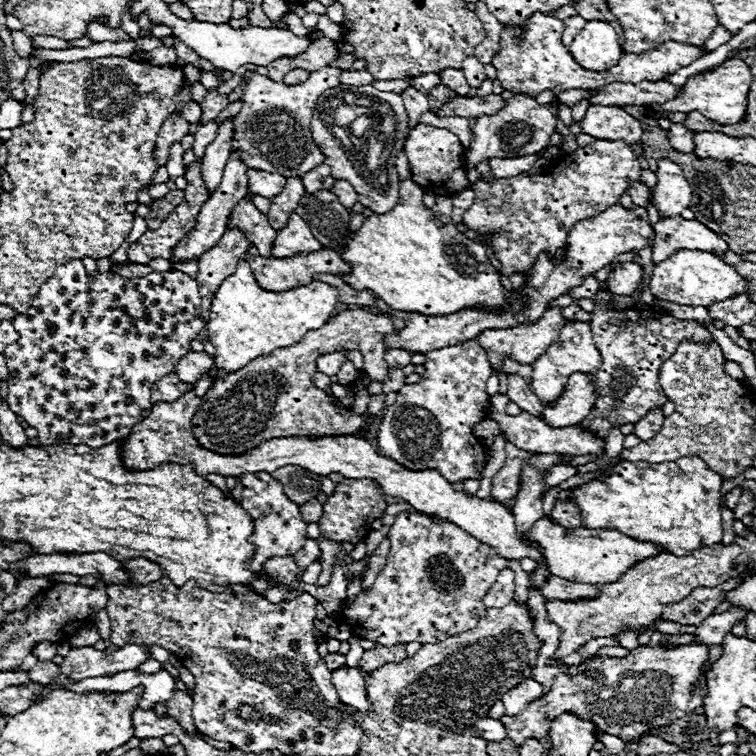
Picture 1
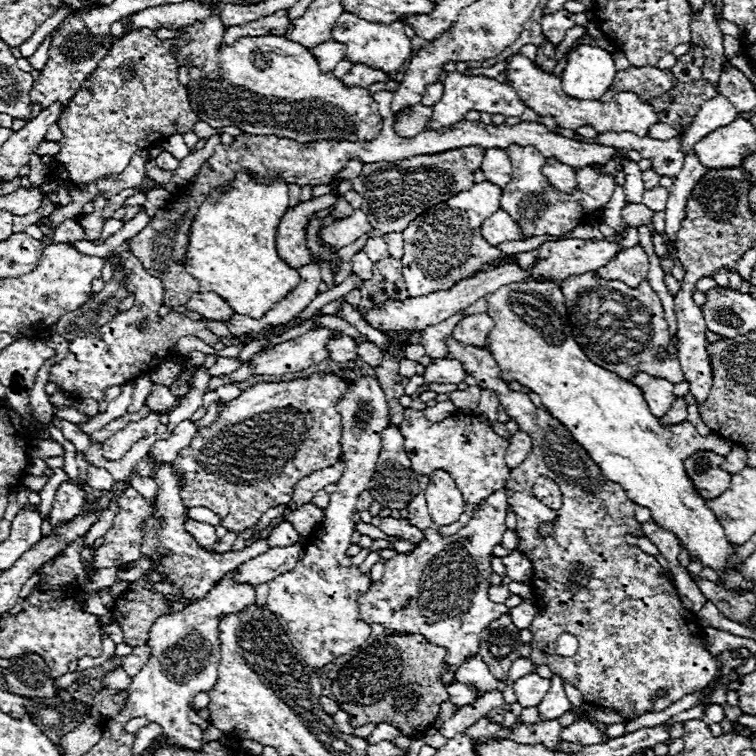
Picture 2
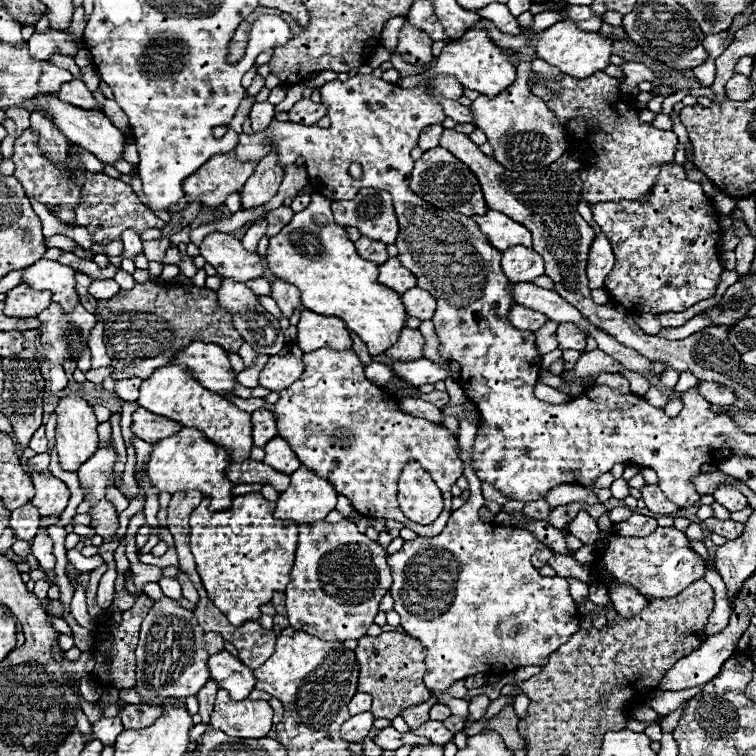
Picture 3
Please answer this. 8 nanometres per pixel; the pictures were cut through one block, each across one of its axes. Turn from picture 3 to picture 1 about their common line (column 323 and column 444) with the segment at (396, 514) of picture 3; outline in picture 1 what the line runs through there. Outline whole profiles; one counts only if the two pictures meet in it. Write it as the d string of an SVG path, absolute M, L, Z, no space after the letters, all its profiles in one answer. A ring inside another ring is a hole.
M476 340L468 344L458 344L456 348L442 348L440 352L428 352L426 362L422 364L424 372L414 384L404 384L398 390L396 404L388 406L382 414L380 428L376 432L378 452L404 464L412 470L436 468L448 482L476 478L484 470L484 444L472 434L472 426L486 420L490 410L490 396L486 394L486 380L492 376L488 356L478 348Z

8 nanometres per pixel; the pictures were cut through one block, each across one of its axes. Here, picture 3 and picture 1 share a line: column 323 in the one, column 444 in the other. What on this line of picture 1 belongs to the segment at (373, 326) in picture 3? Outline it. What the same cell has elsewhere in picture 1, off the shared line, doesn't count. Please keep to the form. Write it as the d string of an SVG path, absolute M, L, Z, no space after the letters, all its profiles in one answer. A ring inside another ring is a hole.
M404 180L400 184L400 198L398 198L398 204L386 212L386 214L372 214L364 220L362 228L354 234L350 234L346 238L346 246L344 246L344 252L342 252L342 258L344 262L350 266L350 272L342 276L342 280L346 284L350 284L352 288L356 290L370 290L374 292L378 298L382 298L392 310L400 310L400 312L420 312L420 314L426 314L426 316L436 316L436 314L454 314L456 310L462 310L462 308L470 308L470 306L486 306L486 308L494 308L494 306L502 306L506 302L506 294L504 294L504 288L500 284L500 272L496 272L496 268L490 264L488 256L486 256L486 248L482 244L478 244L476 240L470 240L466 238L460 230L456 230L456 226L452 224L450 220L450 214L452 214L452 198L450 196L436 196L436 204L432 208L426 208L424 202L424 190L412 182L412 180Z

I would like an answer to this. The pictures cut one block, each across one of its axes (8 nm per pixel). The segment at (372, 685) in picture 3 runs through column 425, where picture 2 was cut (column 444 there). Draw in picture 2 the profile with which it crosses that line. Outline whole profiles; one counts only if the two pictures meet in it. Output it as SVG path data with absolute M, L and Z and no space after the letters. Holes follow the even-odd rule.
M420 634L386 636L354 656L340 670L330 690L340 708L348 712L354 728L370 722L388 722L402 734L420 738L434 724L440 702L450 700L446 686L440 680L440 676L448 672L444 656L446 648L430 644Z

